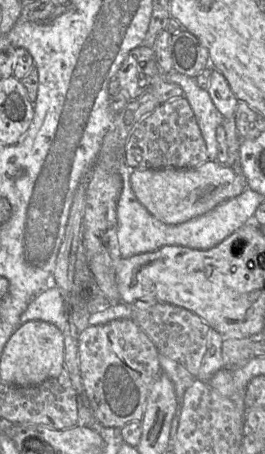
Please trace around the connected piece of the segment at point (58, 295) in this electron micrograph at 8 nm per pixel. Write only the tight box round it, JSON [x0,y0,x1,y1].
[20,286,68,332]

